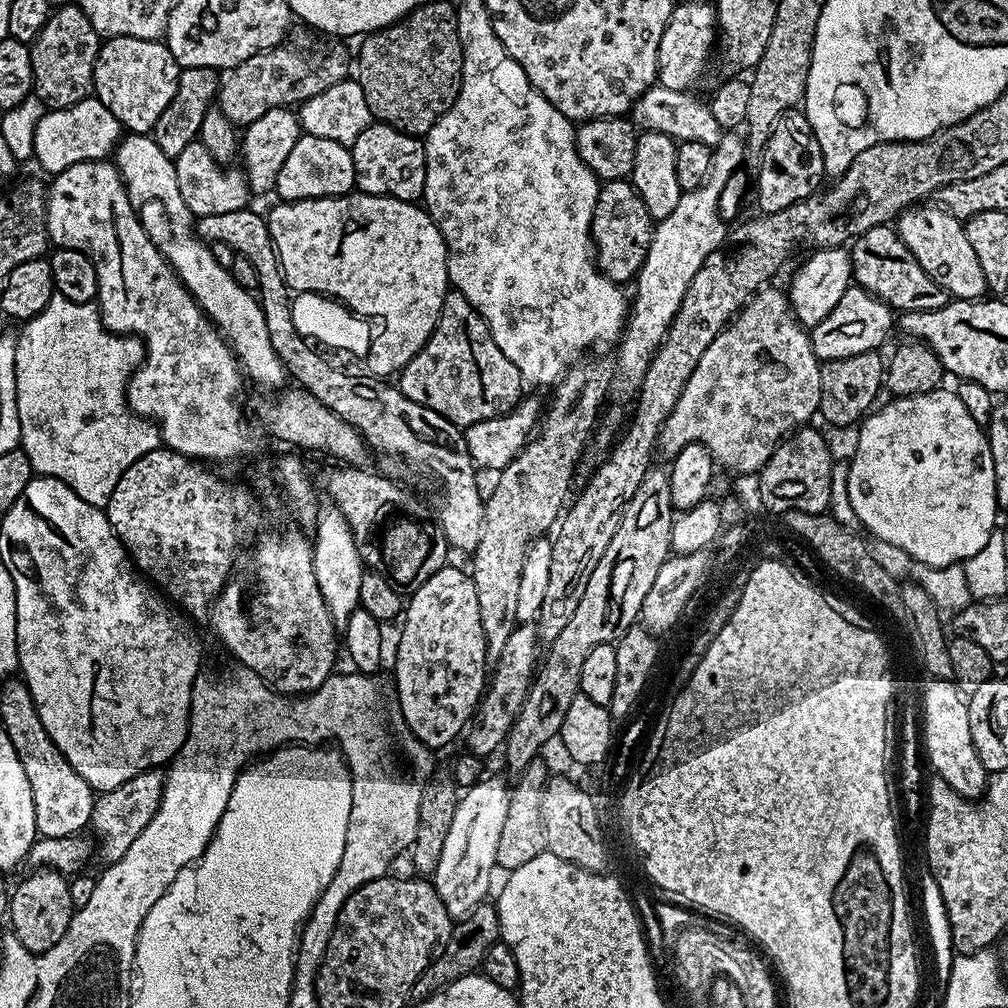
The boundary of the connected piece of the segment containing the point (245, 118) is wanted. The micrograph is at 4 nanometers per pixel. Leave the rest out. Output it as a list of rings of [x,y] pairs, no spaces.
[[[336,42],[333,44],[336,44],[333,48],[324,48],[321,52],[299,52],[296,48],[277,46],[246,58],[246,62],[242,62],[238,67],[231,69],[223,77],[218,93],[219,107],[223,108],[226,118],[230,120],[233,126],[247,126],[250,122],[262,118],[262,114],[266,114],[266,110],[285,106],[299,106],[304,101],[314,98],[314,94],[322,94],[322,90],[330,90],[330,86],[347,80],[350,76],[350,52],[348,56],[347,50],[340,45],[343,43]]]

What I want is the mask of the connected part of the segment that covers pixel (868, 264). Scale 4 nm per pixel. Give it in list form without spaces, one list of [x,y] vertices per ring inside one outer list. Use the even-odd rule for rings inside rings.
[[[879,224],[866,230],[851,241],[850,255],[853,281],[893,310],[901,313],[925,312],[941,308],[950,299],[948,293],[932,281],[930,274],[918,266],[914,254],[910,254],[906,242],[902,242],[895,227]]]

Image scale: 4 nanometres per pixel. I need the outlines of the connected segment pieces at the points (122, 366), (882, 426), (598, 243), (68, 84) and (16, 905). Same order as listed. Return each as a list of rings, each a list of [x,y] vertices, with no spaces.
[[[53,294],[46,310],[23,325],[17,342],[17,406],[21,423],[19,447],[30,458],[36,476],[52,476],[68,484],[78,498],[104,510],[118,478],[138,458],[161,447],[160,429],[128,406],[128,380],[144,362],[144,341],[109,332],[95,303],[79,304]]]
[[[941,386],[934,389],[933,392],[922,393],[917,396],[898,396],[889,399],[890,402],[885,408],[877,407],[871,414],[865,415],[859,425],[859,428],[861,428],[860,437],[856,440],[856,453],[853,454],[852,461],[848,460],[846,464],[848,468],[850,506],[853,507],[853,514],[859,526],[861,524],[865,528],[863,531],[865,533],[873,532],[877,541],[885,540],[892,543],[918,562],[926,563],[936,568],[959,564],[969,560],[974,554],[978,554],[978,550],[982,550],[982,546],[986,546],[986,542],[991,538],[994,529],[997,527],[996,512],[998,513],[994,458],[988,445],[985,429],[978,422],[974,422],[974,418],[970,418],[970,410],[966,410],[962,398],[958,398],[955,391],[948,389],[947,392],[946,388]]]
[[[631,179],[605,180],[592,215],[592,242],[600,273],[621,286],[635,281],[650,250],[654,221]]]
[[[64,2],[60,9],[57,7],[30,44],[35,96],[49,109],[69,108],[89,99],[94,92],[94,66],[101,43],[100,33],[94,30],[81,8],[70,2]]]
[[[40,866],[32,870],[16,889],[11,889],[6,920],[12,923],[11,935],[16,936],[28,952],[45,952],[62,942],[62,934],[66,934],[74,911],[68,882],[65,873],[57,872],[51,866]]]

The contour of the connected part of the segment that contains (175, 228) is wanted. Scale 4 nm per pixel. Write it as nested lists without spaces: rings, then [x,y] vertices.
[[[128,134],[116,146],[114,163],[124,179],[124,189],[128,191],[133,205],[161,204],[165,214],[172,219],[172,240],[162,244],[164,258],[172,265],[173,272],[180,277],[205,316],[228,341],[247,379],[249,376],[256,384],[265,384],[271,390],[279,389],[285,383],[286,373],[278,354],[274,354],[274,346],[270,346],[270,330],[266,330],[266,318],[260,309],[259,299],[238,286],[229,269],[214,262],[211,247],[196,235],[192,211],[186,202],[182,202],[182,194],[178,194],[178,174],[173,157],[162,154],[151,135]]]

